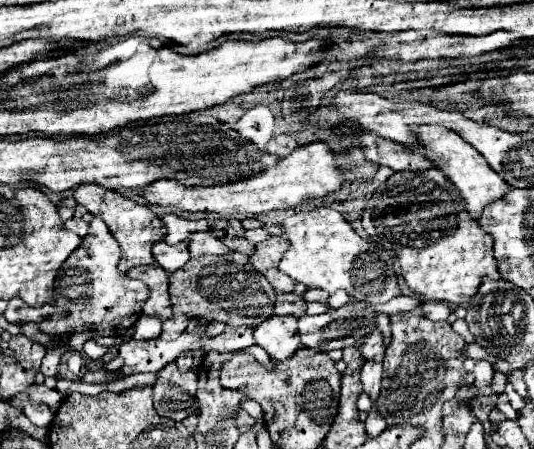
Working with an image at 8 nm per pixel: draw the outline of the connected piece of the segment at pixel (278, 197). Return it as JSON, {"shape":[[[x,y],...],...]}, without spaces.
{"shape":[[[312,142],[296,148],[290,156],[280,158],[274,166],[266,166],[242,182],[232,182],[224,186],[184,186],[178,180],[162,178],[138,190],[136,194],[146,200],[146,204],[174,206],[184,212],[216,212],[220,216],[232,216],[236,212],[270,212],[294,208],[298,202],[308,198],[322,198],[342,188],[342,170],[334,166],[334,156],[324,142]]]}

